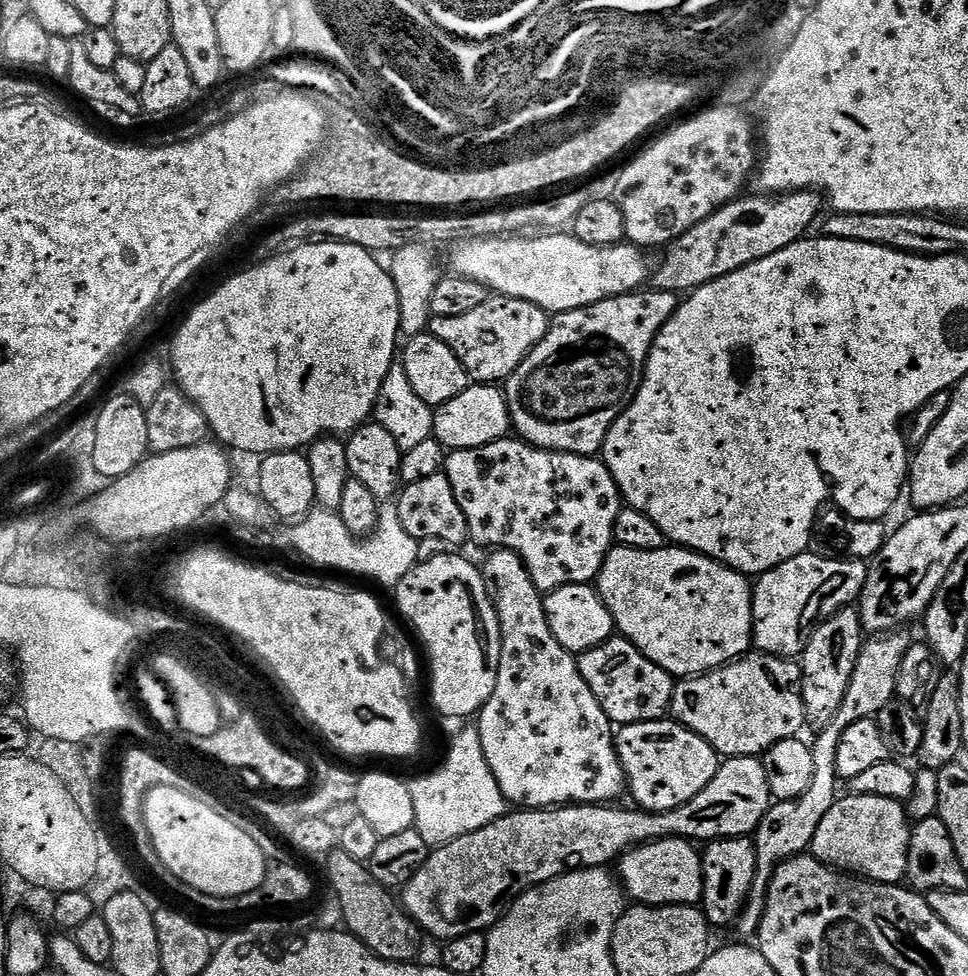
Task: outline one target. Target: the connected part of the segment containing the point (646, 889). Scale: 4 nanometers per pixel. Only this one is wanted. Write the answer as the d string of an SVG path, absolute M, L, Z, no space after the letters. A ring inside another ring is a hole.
M687 839L653 840L650 844L641 844L621 855L618 861L618 880L623 891L633 896L636 904L690 904L699 905L704 899L704 866L699 851L695 852Z

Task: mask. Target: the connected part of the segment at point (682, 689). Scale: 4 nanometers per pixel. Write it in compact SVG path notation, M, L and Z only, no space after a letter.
M748 654L723 668L681 679L672 690L670 716L701 736L721 758L763 757L778 742L805 731L800 665L792 658Z

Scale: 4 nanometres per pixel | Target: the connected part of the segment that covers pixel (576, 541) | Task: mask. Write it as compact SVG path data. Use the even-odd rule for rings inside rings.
M505 438L495 440L486 446L477 448L457 448L447 453L444 461L444 470L450 478L450 487L454 489L454 498L458 498L458 506L462 506L462 514L466 514L466 526L471 543L481 544L484 550L505 548L514 554L518 554L524 560L526 570L534 582L534 586L541 594L547 594L558 590L567 584L592 584L596 575L602 570L602 562L606 554L614 547L612 535L614 534L614 522L618 518L622 507L622 497L610 470L604 465L603 459L596 456L579 456L578 454L566 454L565 452L551 452L545 448L535 448L519 438Z

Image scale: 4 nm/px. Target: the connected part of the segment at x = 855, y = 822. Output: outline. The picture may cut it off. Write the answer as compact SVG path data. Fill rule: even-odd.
M848 794L848 797L837 799L836 804L822 818L822 826L818 826L818 834L814 834L811 855L830 868L843 870L848 874L871 880L878 884L900 884L908 874L908 837L910 823L904 813L905 805L898 800L882 798L881 796L857 796Z

